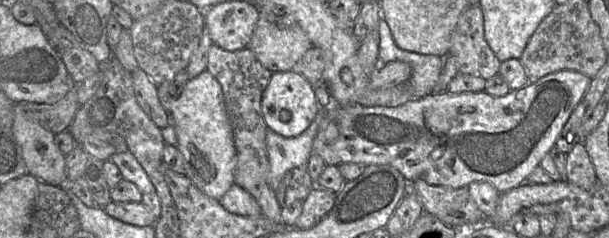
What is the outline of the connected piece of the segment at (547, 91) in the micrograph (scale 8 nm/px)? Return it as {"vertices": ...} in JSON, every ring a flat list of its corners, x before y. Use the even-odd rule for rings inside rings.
{"vertices":[[561,70,547,74,534,83,528,82,520,89,510,90,502,97,494,97,485,91,462,92,459,94,451,94,444,91,432,93,422,98,413,98,398,106,339,105,341,107,333,107,327,110,314,139,312,151,321,156,326,165,338,166,342,163,362,163,366,166,387,164,395,167,409,183,421,179,430,185,448,186,457,189,465,188,471,182,485,181,492,184,501,194,525,182,526,178,540,164,542,158,555,146,560,132,574,108,583,99,590,82,591,78,578,71]]}

